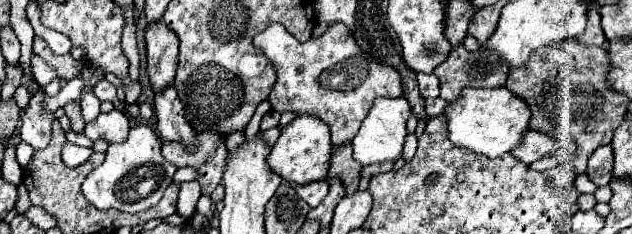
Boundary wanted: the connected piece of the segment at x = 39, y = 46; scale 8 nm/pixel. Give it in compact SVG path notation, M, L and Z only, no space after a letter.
M40 36L34 38L34 52L36 52L48 66L52 66L52 68L56 70L58 78L70 80L70 78L74 78L76 74L80 74L80 70L82 70L82 62L76 62L70 54L62 54L62 56L54 54L54 52L48 48L46 40L40 38Z

